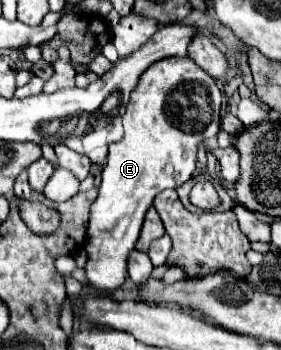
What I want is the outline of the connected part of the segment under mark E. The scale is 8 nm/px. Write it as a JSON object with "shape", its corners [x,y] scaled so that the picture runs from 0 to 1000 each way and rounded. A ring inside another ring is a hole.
{"shape":[[[584,166],[520,200],[463,274],[456,314],[441,326],[441,394],[406,406],[384,434],[384,463],[363,486],[363,520],[349,537],[349,566],[320,594],[320,640],[306,657],[299,714],[313,726],[306,811],[327,817],[349,840],[384,840],[420,829],[456,789],[448,754],[463,720],[491,691],[491,669],[512,634],[520,600],[541,589],[555,554],[591,537],[633,537],[683,509],[698,474],[698,423],[719,400],[740,400],[783,377],[783,297],[790,263],[769,246],[762,223],[740,217],[719,194],[676,166]]]}

